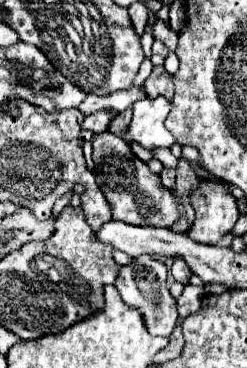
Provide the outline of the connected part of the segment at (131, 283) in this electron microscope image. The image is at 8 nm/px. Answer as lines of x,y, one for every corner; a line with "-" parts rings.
145,255
145,257
133,259
131,263
119,267
115,287
119,289
125,303
129,303
133,307
139,307
143,311
145,323
147,323
147,329
149,329
151,335
169,337
179,315
177,315
177,309
175,309
175,299
171,297
169,289
165,287
165,281
167,281
167,267
159,259

